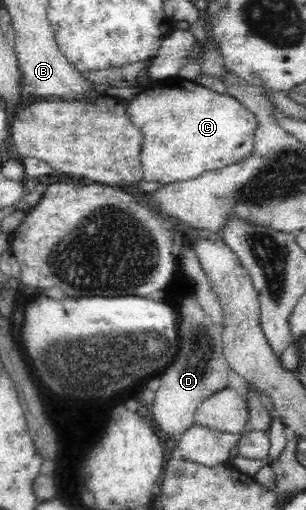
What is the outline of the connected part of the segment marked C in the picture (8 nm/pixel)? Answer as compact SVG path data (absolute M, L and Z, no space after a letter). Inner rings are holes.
M179 75L159 81L156 89L151 90L147 87L138 92L134 99L128 102L126 115L142 136L139 151L142 181L169 184L196 179L205 171L228 167L244 159L253 150L254 130L256 129L254 116L229 95L218 94L195 81L181 78Z

